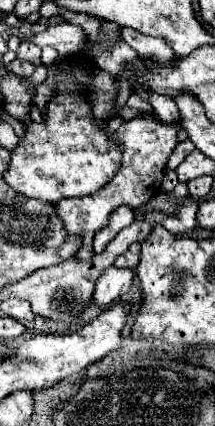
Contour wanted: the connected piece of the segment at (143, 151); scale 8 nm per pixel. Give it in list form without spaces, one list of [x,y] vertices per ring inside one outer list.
[[[141,114],[129,122],[125,122],[117,132],[117,140],[125,146],[123,152],[123,164],[119,172],[107,182],[101,190],[89,196],[81,198],[67,198],[55,204],[59,218],[65,222],[65,228],[69,234],[81,234],[83,236],[83,246],[77,252],[77,258],[91,258],[93,256],[93,236],[97,230],[105,228],[109,222],[109,216],[115,208],[119,206],[131,206],[139,208],[147,204],[159,190],[161,190],[161,178],[163,170],[167,166],[167,158],[171,150],[177,146],[177,136],[181,132],[181,122],[159,122],[153,114]]]

